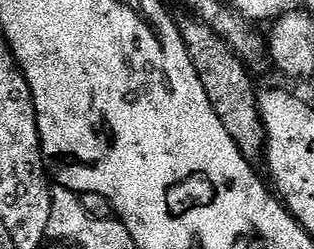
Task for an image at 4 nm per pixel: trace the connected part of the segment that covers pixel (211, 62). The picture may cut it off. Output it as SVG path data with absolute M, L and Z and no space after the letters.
M197 17L189 18L181 20L180 30L186 52L204 85L204 93L208 93L208 101L212 101L216 117L224 121L224 129L228 129L232 141L236 141L236 145L242 150L242 155L251 161L257 160L263 150L264 136L261 117L258 115L256 87L255 84L250 84L250 75L246 72L247 64L208 24Z

